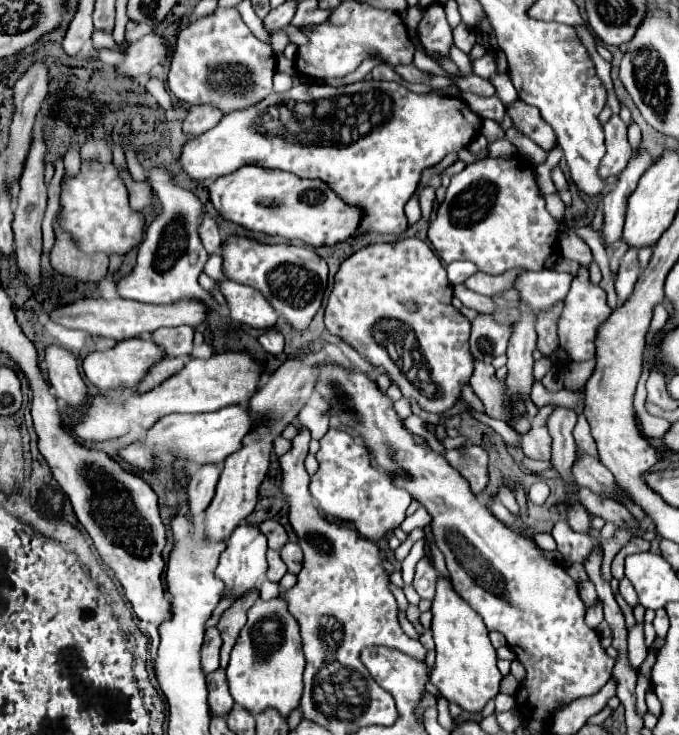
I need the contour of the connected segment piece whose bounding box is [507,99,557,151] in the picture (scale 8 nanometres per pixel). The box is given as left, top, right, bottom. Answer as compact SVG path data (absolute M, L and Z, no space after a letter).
M521 99L513 101L511 105L507 105L507 115L513 121L513 127L517 131L521 131L525 137L529 137L531 141L535 141L541 149L549 151L555 145L555 135L553 129L549 127L549 123L545 123L537 111L537 107L525 105L521 103Z

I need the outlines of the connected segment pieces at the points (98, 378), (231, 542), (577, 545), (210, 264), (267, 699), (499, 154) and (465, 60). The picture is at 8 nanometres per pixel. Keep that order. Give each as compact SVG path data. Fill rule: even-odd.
M125 339L119 341L113 349L107 351L91 351L85 361L83 361L83 371L85 377L89 379L91 385L95 385L99 391L109 391L115 387L137 387L139 379L147 373L147 369L163 359L163 351L149 339Z
M241 523L241 525L231 533L231 537L227 539L227 549L221 553L219 565L217 565L217 569L215 569L215 575L225 581L225 591L227 591L227 593L235 593L235 597L241 597L241 595L245 595L247 591L259 587L259 583L265 579L265 571L267 571L265 551L267 551L267 539L265 539L265 535L259 531L257 525Z
M565 521L555 523L553 539L557 541L557 551L563 555L563 559L571 563L585 563L591 551L601 549L597 537L591 537L587 533L577 533Z
M209 255L209 261L205 265L205 273L217 281L227 281L229 277L225 275L225 269L223 269L223 259L221 255Z
M273 597L269 601L257 599L247 611L247 623L231 651L227 665L227 681L237 707L261 713L265 707L275 707L281 715L289 715L299 705L303 693L303 649L297 619L289 615L285 599Z
M497 139L493 143L489 143L489 157L497 157L497 159L509 159L515 155L515 147L507 141L507 139Z
M451 45L451 49L449 49L449 57L451 57L451 61L461 69L461 73L469 73L471 71L471 63L469 63L469 57L461 51L461 49L457 49L455 45Z

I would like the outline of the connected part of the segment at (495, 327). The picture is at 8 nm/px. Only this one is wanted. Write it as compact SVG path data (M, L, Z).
M479 313L471 321L471 353L475 359L481 359L485 363L491 363L493 357L505 353L507 341L511 337L511 325L497 323L493 315Z

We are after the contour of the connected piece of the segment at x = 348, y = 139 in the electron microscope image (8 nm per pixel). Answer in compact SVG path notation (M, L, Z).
M367 79L345 87L297 83L285 93L267 95L261 103L255 103L245 111L231 111L223 115L213 129L189 137L181 147L177 165L193 181L229 175L249 163L289 171L303 179L321 179L323 183L329 183L345 203L361 207L359 233L397 237L407 229L403 207L413 197L421 171L437 165L447 153L457 153L467 147L479 133L479 127L481 117L457 97L417 95L399 83Z

